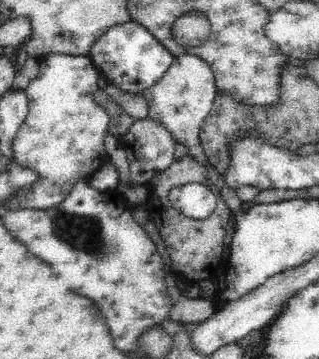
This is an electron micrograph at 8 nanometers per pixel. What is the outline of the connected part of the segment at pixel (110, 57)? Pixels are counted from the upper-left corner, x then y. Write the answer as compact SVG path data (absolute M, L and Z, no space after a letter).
M130 20L112 26L98 38L89 57L96 70L124 92L142 93L158 83L173 63L173 55L160 45L140 24Z

